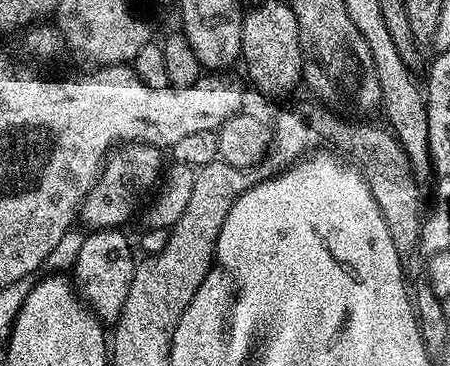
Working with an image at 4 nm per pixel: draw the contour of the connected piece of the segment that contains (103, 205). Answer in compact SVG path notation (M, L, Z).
M130 142L115 147L104 163L99 180L94 184L94 188L90 188L79 208L79 221L92 230L123 227L123 222L135 212L136 205L143 200L144 193L149 189L148 194L157 185L162 173L160 154L161 147L145 142Z

